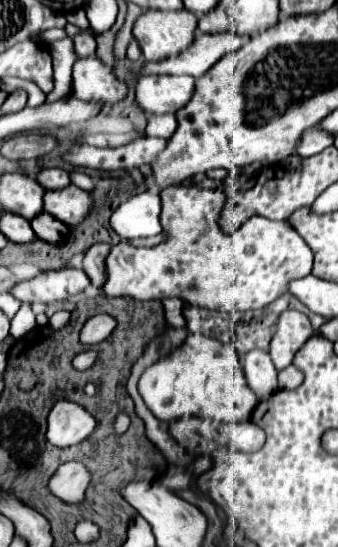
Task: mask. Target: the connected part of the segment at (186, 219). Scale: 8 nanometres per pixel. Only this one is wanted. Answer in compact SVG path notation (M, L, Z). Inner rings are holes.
M171 185L161 191L163 211L161 225L163 231L169 233L167 241L155 247L135 247L131 243L119 243L111 247L107 257L107 281L103 285L103 293L109 297L129 295L133 299L149 301L149 299L167 299L179 297L189 305L199 305L215 311L247 311L261 309L269 305L273 299L287 291L287 283L311 274L313 251L301 239L301 235L287 221L271 221L267 217L253 215L249 217L237 233L229 235L219 225L219 211L223 211L223 203L227 203L227 193L223 189L201 189L197 185ZM175 233L177 245L183 253L187 253L187 263L175 265Z

